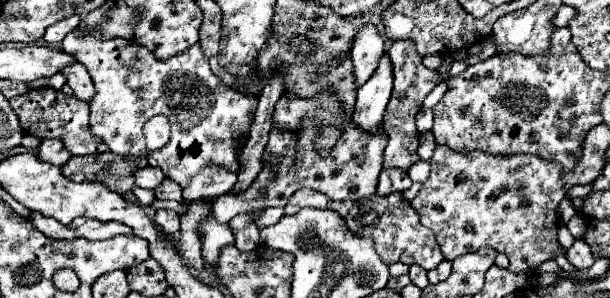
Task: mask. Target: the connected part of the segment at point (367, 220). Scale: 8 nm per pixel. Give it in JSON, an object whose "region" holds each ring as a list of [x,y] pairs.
{"region":[[[303,190],[303,200],[305,200],[305,208],[315,206],[319,202],[319,208],[323,208],[323,210],[337,210],[343,216],[347,228],[355,236],[373,240],[375,252],[379,254],[379,258],[385,264],[403,262],[407,266],[419,264],[425,270],[433,270],[439,262],[443,262],[443,254],[439,252],[439,244],[435,244],[435,234],[419,222],[417,212],[411,208],[409,202],[403,202],[403,194],[399,194],[399,192],[395,192],[391,196],[377,196],[375,194],[371,198],[351,200],[351,202],[331,202],[321,192]]]}

